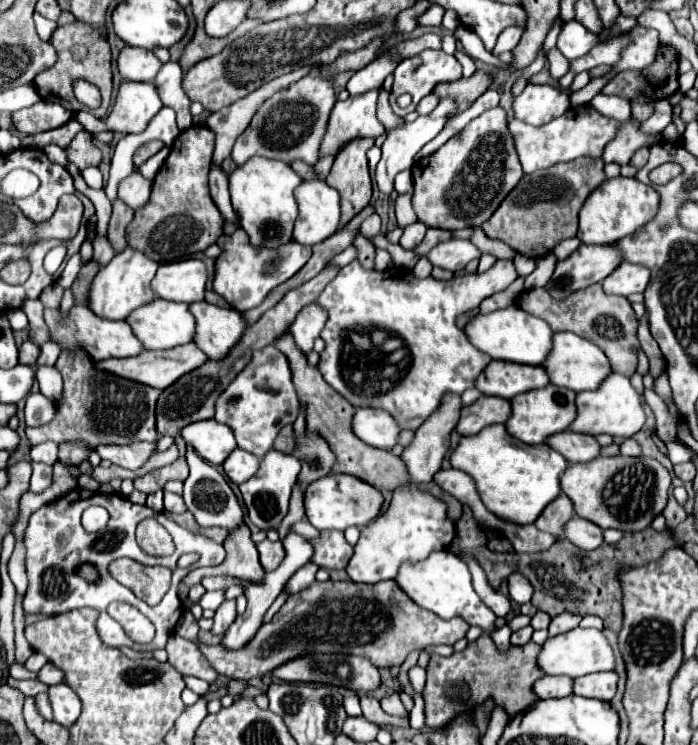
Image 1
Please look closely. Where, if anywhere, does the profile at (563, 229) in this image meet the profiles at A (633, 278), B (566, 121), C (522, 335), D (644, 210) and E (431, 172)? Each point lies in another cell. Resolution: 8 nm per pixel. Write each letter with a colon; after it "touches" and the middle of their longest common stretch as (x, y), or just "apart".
A: apart
B: touches (564, 162)
C: apart
D: touches (583, 205)
E: touches (502, 201)

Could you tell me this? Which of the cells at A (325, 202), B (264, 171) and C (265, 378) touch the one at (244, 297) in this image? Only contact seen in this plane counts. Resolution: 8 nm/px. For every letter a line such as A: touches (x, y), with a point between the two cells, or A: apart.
A: touches (301, 243)
B: touches (261, 248)
C: apart

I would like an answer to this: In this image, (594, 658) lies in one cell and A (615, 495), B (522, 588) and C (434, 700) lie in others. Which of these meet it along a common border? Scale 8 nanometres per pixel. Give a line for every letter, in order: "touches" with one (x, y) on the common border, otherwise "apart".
A: apart
B: apart
C: touches (538, 663)

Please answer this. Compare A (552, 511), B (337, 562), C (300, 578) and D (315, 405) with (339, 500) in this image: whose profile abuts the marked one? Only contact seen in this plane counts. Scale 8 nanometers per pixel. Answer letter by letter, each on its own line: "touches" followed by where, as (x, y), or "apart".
A: apart
B: touches (332, 529)
C: apart
D: touches (360, 478)

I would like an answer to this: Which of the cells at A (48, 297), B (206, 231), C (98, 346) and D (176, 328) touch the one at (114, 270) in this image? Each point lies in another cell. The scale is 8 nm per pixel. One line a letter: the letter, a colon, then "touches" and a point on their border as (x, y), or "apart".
A: apart
B: touches (143, 254)
C: touches (104, 317)
D: touches (139, 307)

